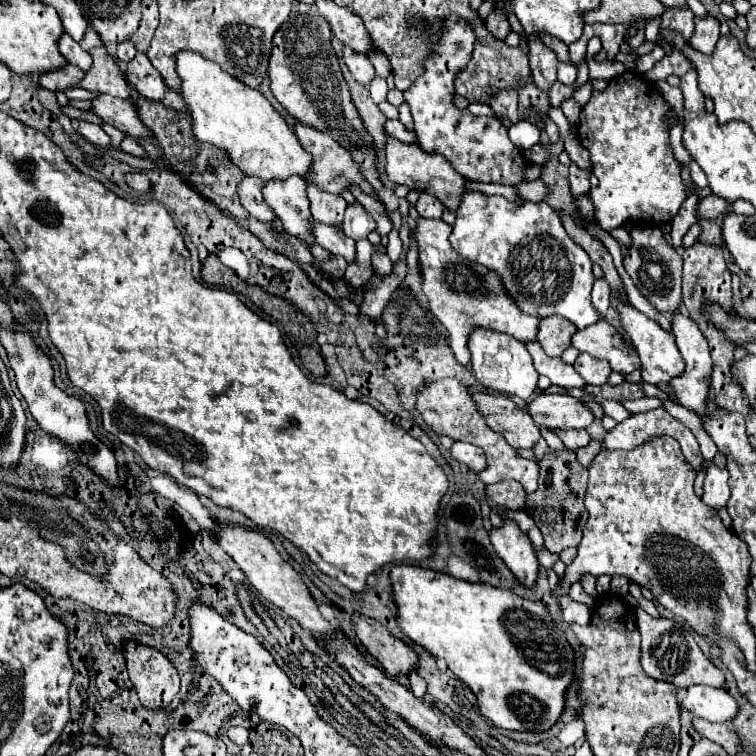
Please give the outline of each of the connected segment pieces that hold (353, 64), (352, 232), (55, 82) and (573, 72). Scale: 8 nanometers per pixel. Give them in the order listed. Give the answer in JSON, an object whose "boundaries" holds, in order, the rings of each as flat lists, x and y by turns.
{"boundaries":[[[345,46,345,52,343,52,343,60,347,64,347,68,351,70,353,78,365,86,371,84,371,80,375,78,375,70,373,70,373,64,369,60,367,54,359,54,355,52,353,48]],[[361,204,347,206,345,220,343,220,343,232,347,236,351,236,353,240,361,240,367,238,375,228,377,222,369,216,369,212,365,212,365,208,361,208]],[[67,64,65,68,57,70,57,72,47,72,47,74,41,74,41,80,39,84,51,92,57,92,57,100,61,106,67,106,69,104,69,98,63,94,67,88,71,86,77,86,79,80,85,76,85,72,73,64]],[[559,62,559,68,557,68,557,74,559,74,559,82,571,86,577,78,577,68,573,64,567,64,567,62]]]}

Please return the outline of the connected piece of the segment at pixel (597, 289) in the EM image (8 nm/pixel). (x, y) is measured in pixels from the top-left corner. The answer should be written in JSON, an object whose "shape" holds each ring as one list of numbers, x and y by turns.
{"shape":[[605,278,595,280,591,300,593,300,593,306,595,306,601,314,605,314,605,310,607,310,609,304,611,304,611,292,609,292,609,284,607,284]]}

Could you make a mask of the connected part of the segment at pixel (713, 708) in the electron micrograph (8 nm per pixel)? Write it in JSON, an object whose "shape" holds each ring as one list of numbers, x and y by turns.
{"shape":[[691,686,683,700,683,708,709,722,733,720,739,710,735,698,725,688,711,686]]}

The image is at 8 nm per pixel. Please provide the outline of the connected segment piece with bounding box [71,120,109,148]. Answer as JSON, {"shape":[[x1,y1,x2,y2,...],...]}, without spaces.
{"shape":[[71,120,71,124,73,124,73,130,77,134,81,134,85,140,89,140,91,144,103,146,103,148,109,146,109,136,103,132,101,126,91,124,91,122,85,122,85,120]]}

